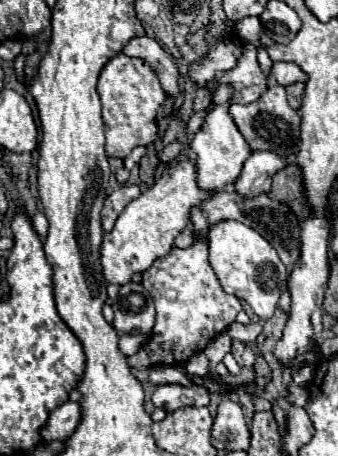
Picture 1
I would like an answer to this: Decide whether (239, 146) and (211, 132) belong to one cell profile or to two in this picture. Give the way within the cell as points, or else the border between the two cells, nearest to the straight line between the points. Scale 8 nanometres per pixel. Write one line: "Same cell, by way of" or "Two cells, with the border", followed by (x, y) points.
Same cell, by way of (231, 148)

